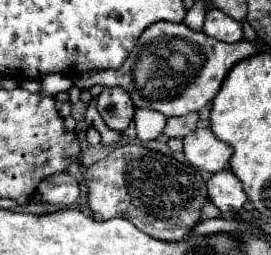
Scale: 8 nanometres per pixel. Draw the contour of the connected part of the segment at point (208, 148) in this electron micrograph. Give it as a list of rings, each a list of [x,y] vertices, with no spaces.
[[[196,129],[192,131],[192,135],[186,135],[182,141],[184,141],[182,153],[194,167],[210,173],[216,173],[228,167],[232,147],[216,139],[210,129]]]

